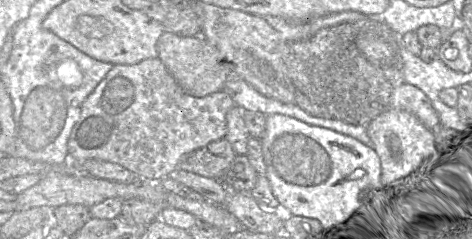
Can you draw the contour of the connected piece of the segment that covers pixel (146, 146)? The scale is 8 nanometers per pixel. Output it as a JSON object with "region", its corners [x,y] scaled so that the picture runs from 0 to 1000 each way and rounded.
{"region":[[[335,243],[301,251],[290,268],[239,272],[235,293],[174,431],[169,490],[155,527],[142,594],[144,674],[172,690],[191,665],[216,669],[263,699],[290,728],[299,753],[311,762],[339,762],[347,745],[362,736],[364,724],[377,707],[381,665],[388,653],[434,615],[445,594],[477,577],[481,552],[481,469],[496,439],[492,406],[475,377],[443,393],[434,406],[409,406],[394,393]]]}

